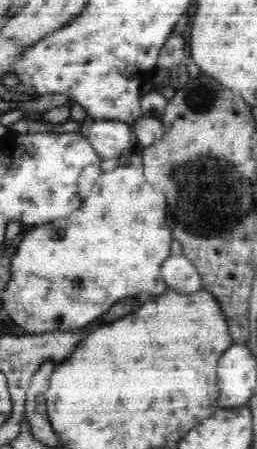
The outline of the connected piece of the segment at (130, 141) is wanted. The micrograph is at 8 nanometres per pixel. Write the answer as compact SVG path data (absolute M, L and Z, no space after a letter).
M96 119L85 127L83 133L103 160L119 159L123 153L133 153L140 149L131 124L122 121Z

